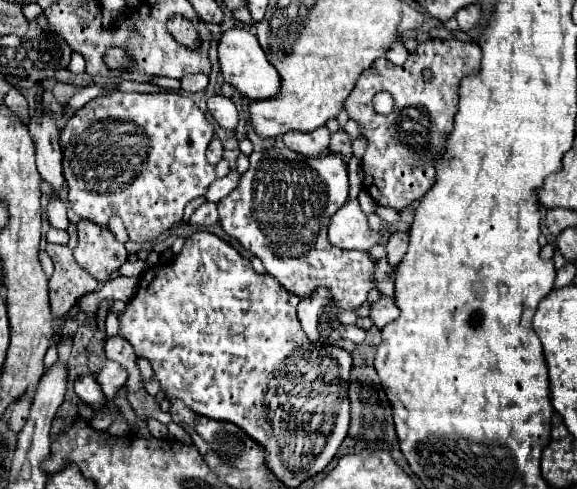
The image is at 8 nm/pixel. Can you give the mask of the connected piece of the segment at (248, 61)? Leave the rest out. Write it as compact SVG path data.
M233 27L221 33L219 37L219 65L221 65L221 75L223 79L233 85L241 95L245 95L251 101L273 97L279 89L279 75L275 67L265 59L265 53L261 51L261 45L257 43L257 37L243 29L243 27Z

